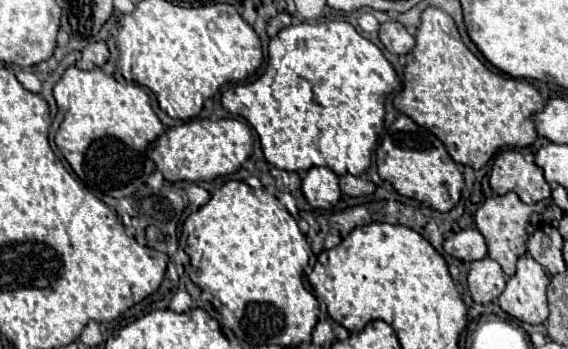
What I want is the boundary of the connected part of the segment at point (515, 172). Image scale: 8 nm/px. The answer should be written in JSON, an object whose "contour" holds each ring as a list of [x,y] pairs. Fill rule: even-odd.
{"contour":[[[517,150],[499,152],[491,166],[491,188],[497,194],[515,192],[525,204],[535,204],[551,196],[551,188],[535,162],[527,162]]]}

